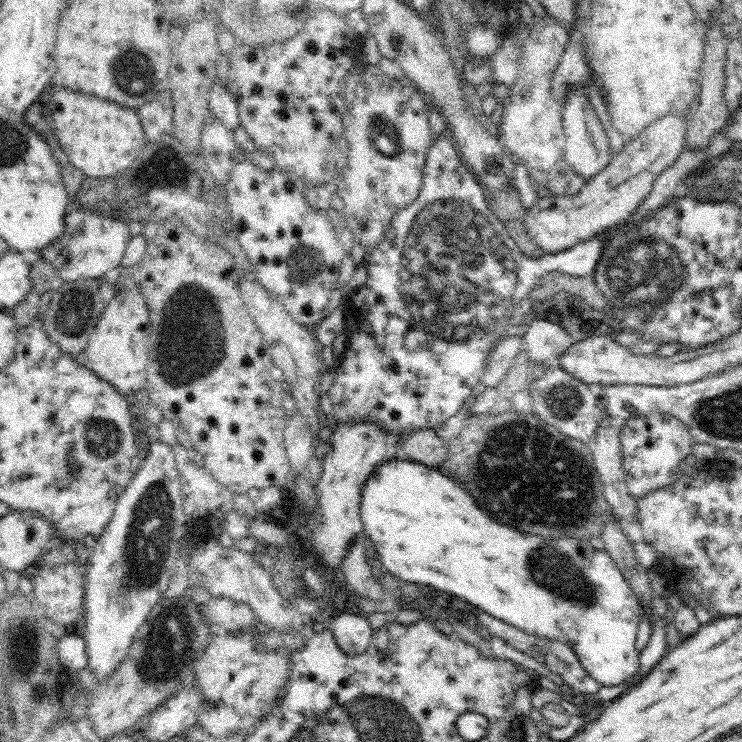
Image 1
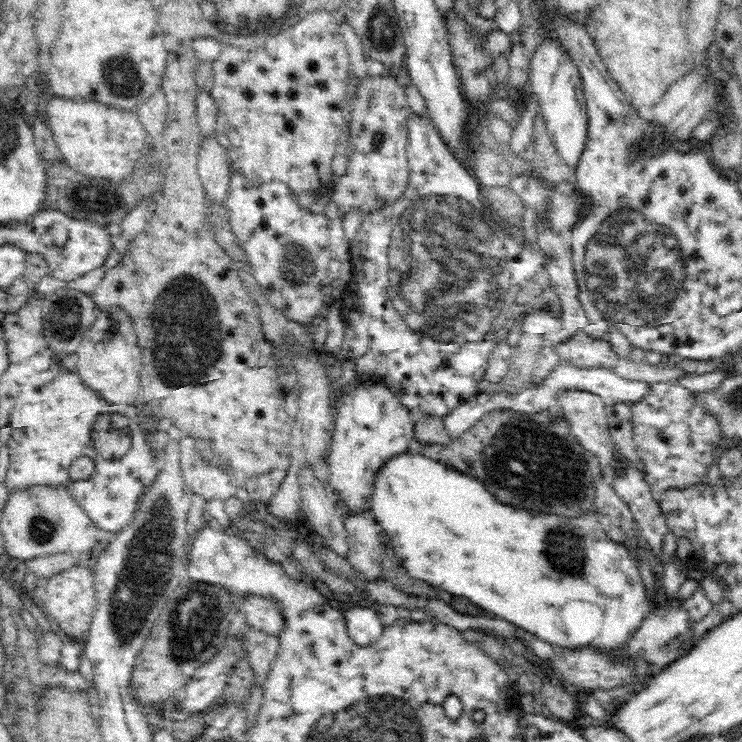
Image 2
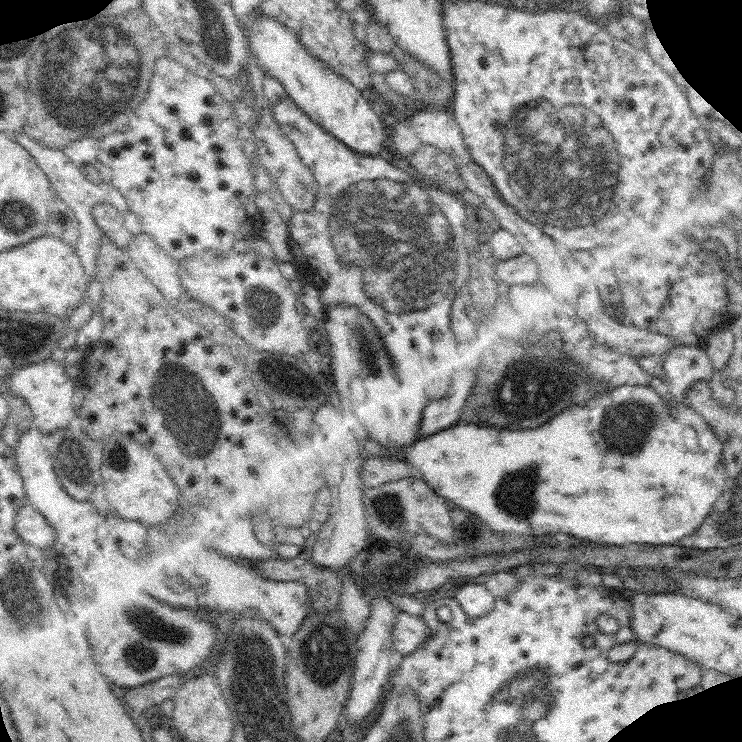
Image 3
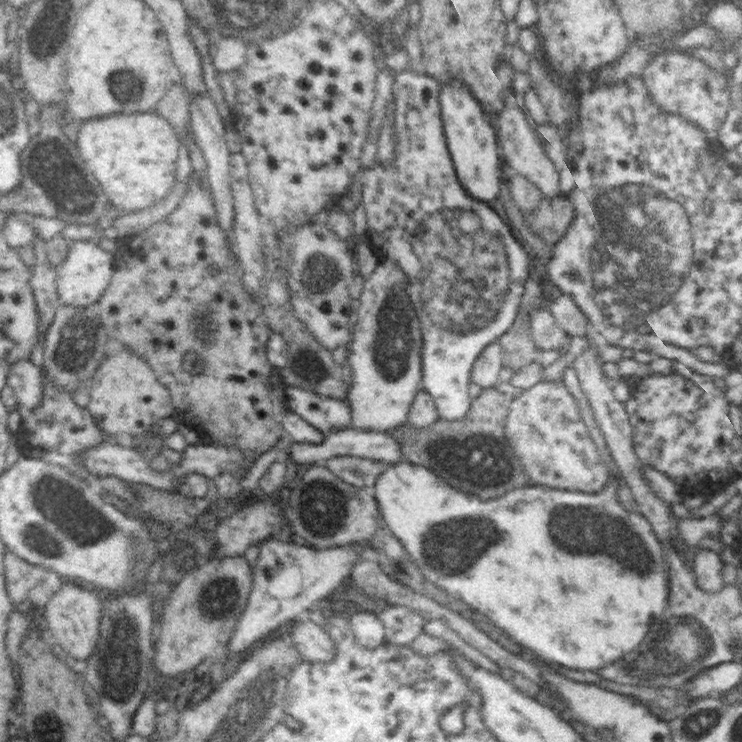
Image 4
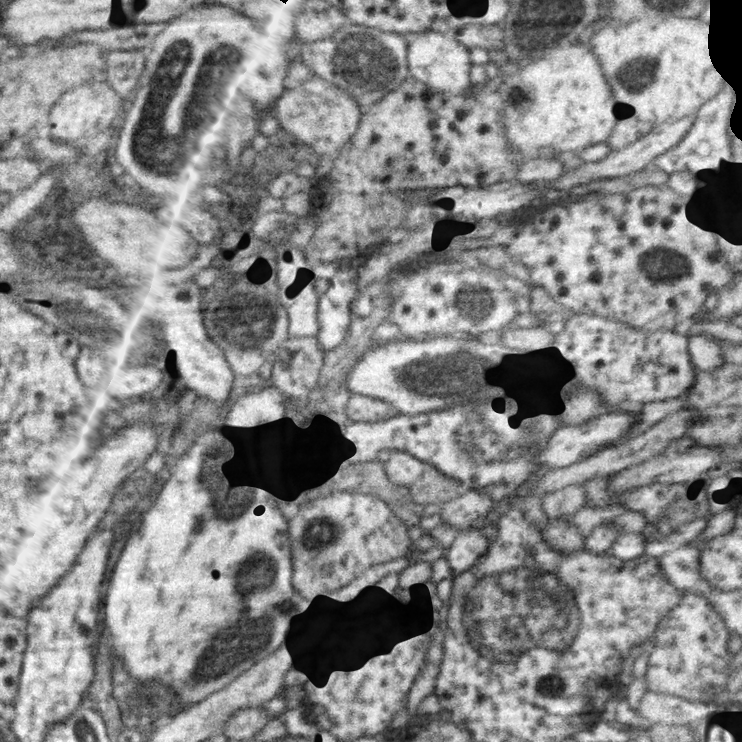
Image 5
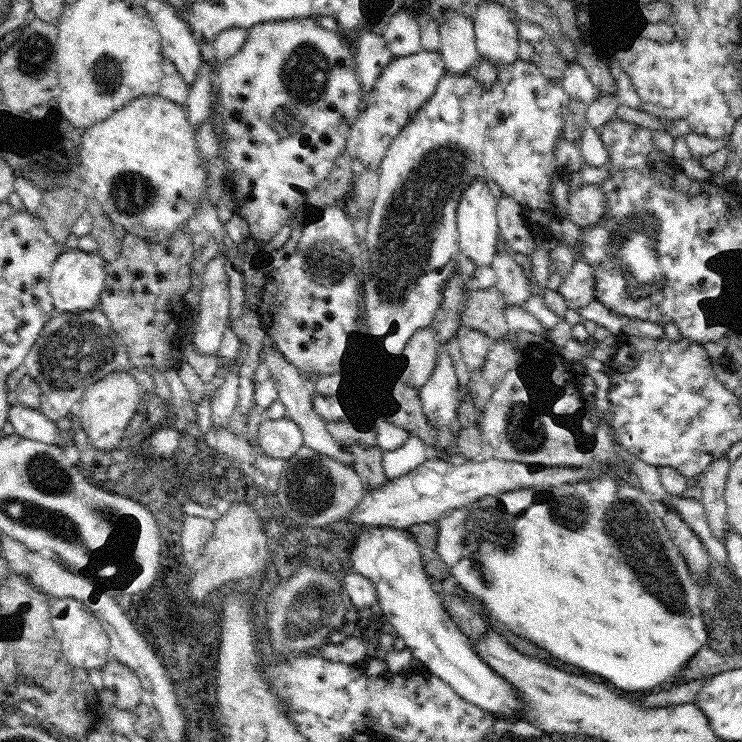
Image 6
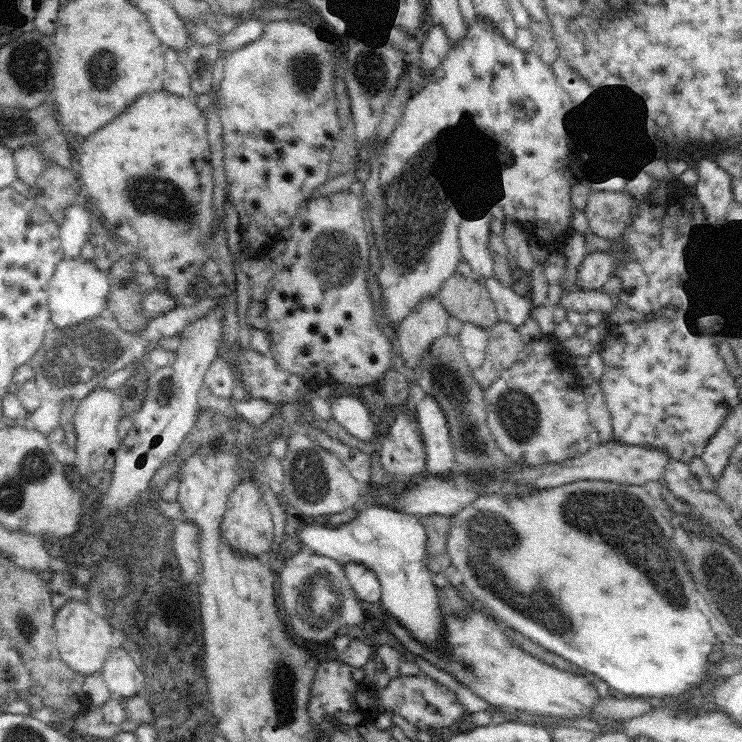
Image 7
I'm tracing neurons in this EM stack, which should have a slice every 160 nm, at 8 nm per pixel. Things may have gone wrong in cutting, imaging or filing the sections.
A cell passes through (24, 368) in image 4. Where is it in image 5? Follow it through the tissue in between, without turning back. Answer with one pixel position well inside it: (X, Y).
(312, 27)

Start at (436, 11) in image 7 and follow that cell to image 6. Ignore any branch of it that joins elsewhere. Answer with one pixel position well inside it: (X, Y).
(459, 47)

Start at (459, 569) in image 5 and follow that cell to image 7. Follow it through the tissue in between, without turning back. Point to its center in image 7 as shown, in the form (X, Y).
(597, 269)

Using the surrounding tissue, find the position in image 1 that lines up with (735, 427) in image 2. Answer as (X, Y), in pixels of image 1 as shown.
(726, 428)

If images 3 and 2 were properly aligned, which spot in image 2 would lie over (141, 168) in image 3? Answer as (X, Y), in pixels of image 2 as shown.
(250, 89)

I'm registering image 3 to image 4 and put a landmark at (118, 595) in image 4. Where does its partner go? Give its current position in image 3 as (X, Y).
(237, 673)

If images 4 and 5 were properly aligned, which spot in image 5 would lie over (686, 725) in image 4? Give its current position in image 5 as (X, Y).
(67, 712)

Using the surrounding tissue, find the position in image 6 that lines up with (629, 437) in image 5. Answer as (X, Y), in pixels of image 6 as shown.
(473, 127)

